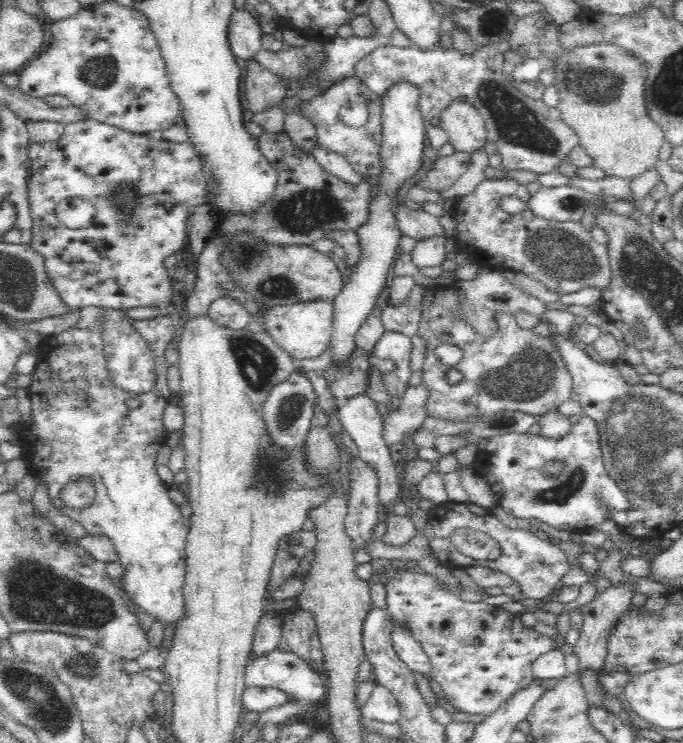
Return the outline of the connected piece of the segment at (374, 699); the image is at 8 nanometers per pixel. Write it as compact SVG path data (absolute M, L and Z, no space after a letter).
M374 682L371 697L360 709L361 716L380 722L399 722L401 706L397 696L385 685Z

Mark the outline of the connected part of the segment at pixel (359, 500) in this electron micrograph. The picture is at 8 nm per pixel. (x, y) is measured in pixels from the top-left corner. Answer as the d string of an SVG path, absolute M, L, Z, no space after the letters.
M360 458L350 461L351 466L351 492L349 494L348 503L348 514L345 520L345 529L347 535L352 539L352 543L356 549L368 548L374 540L378 540L378 537L374 537L374 528L378 526L378 523L384 520L385 507L382 506L381 498L379 497L379 482L375 471Z

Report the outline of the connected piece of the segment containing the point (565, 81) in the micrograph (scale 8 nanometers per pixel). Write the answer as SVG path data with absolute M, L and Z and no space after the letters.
M592 43L580 44L574 48L563 49L562 52L552 54L542 58L545 66L554 70L554 82L552 86L558 93L557 110L560 113L560 119L566 123L572 130L577 132L579 136L581 147L586 150L590 156L595 156L595 166L601 168L609 176L617 176L620 178L629 178L630 180L636 176L641 175L645 170L654 168L656 160L658 160L658 152L662 144L666 141L662 127L650 116L646 105L646 87L647 87L647 72L648 65L643 59L643 56L638 56L634 52L630 52L622 46L614 43Z

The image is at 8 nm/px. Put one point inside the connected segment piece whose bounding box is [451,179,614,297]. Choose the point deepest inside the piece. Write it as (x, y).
(562, 256)

